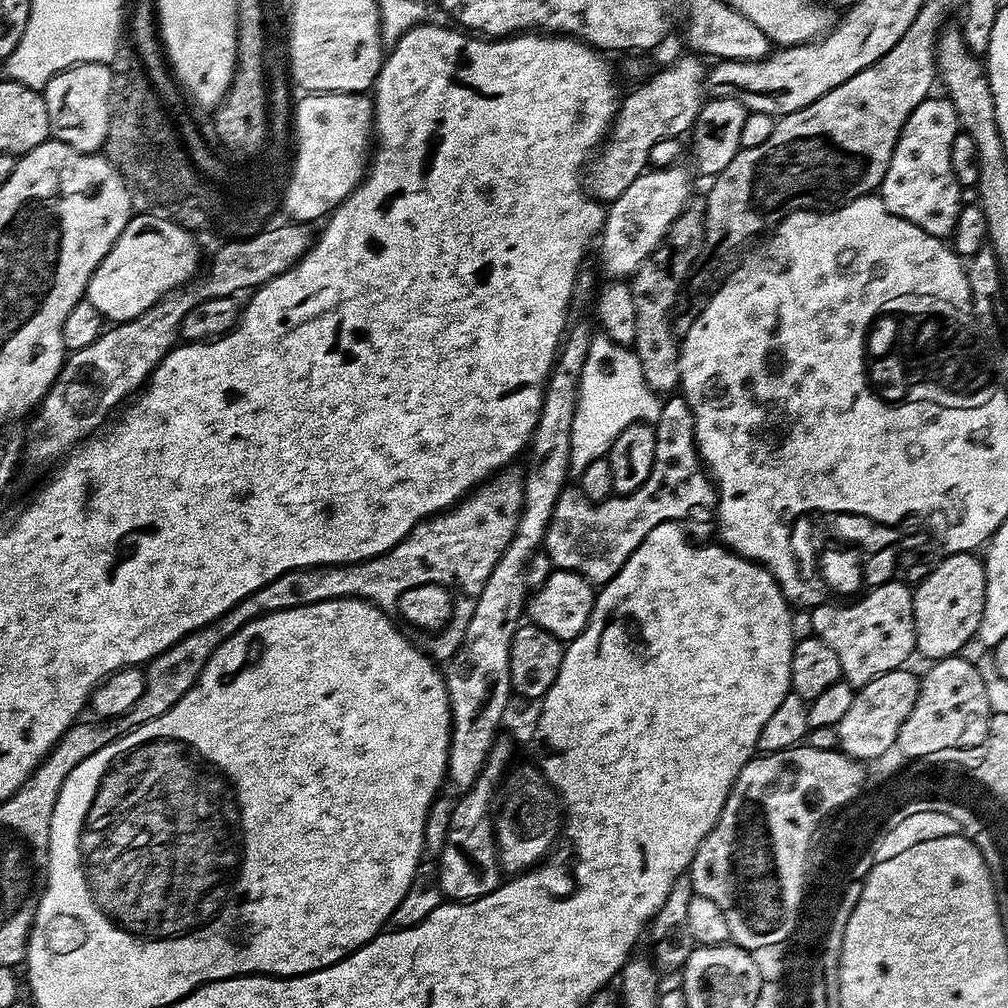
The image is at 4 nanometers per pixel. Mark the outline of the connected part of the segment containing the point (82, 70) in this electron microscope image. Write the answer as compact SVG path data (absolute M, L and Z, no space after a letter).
M76 64L50 78L42 95L51 139L79 152L99 153L103 149L108 133L108 99L113 73L113 69L106 64Z

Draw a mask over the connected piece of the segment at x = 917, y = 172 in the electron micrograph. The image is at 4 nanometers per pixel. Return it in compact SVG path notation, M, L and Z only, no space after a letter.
M923 100L900 131L890 166L878 189L880 199L890 211L906 218L906 222L914 222L914 226L931 236L951 237L962 207L962 185L956 180L954 166L950 166L950 146L954 146L959 131L960 119L951 100Z

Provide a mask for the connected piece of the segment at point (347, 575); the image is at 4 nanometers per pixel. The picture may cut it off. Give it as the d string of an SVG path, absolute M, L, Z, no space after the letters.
M512 471L497 472L473 488L447 512L437 512L435 516L416 524L414 530L410 530L410 534L406 534L406 538L389 552L357 564L325 564L322 568L290 570L274 578L274 582L254 590L254 594L242 598L242 602L226 610L226 614L214 618L214 622L186 634L174 642L174 646L162 650L162 654L148 661L144 668L146 686L142 690L142 698L138 698L135 706L122 717L123 723L128 723L127 727L133 729L166 714L170 706L177 704L196 685L206 662L210 662L214 650L218 650L226 638L242 630L242 626L278 610L294 610L298 606L310 606L314 602L327 600L353 599L366 600L375 608L392 614L397 611L399 596L404 591L424 583L434 583L455 593L450 629L456 638L463 637L464 626L476 605L477 592L486 586L490 570L498 566L498 558L502 558L506 546L514 538L516 523L524 505L523 475Z

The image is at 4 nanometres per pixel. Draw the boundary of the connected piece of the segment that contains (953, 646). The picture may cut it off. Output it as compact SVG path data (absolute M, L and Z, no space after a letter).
M970 552L945 555L939 566L921 584L915 585L912 593L915 651L921 652L928 662L963 653L963 648L973 643L982 619L985 591L986 570L979 555Z

